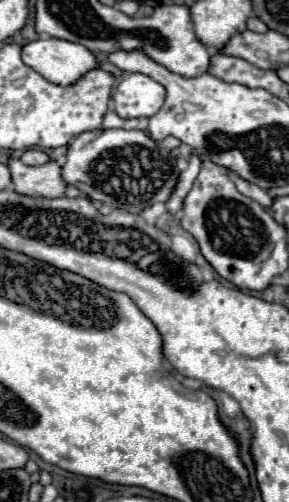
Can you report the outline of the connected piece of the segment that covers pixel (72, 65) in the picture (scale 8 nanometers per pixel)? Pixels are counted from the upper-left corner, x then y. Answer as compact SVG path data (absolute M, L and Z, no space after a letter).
M41 37L23 47L23 61L55 85L71 85L99 67L95 55L83 45Z

